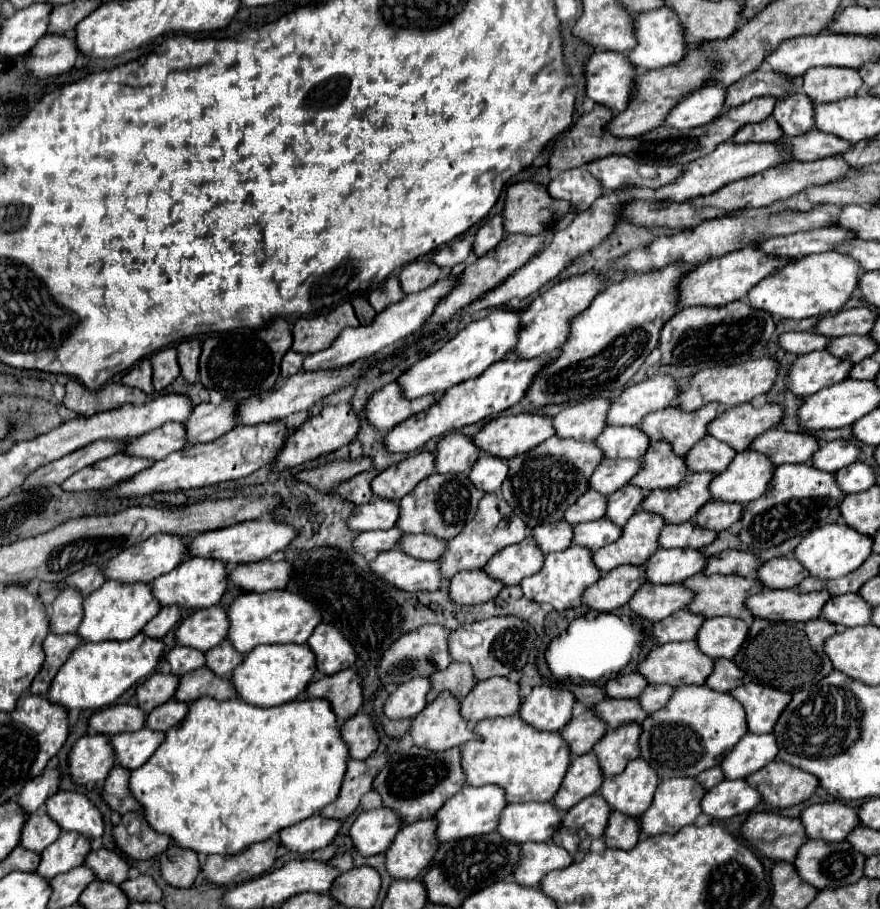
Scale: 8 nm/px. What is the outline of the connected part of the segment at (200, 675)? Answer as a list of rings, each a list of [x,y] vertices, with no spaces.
[[[202,667],[202,669],[196,669],[196,671],[182,675],[178,689],[174,693],[174,699],[182,701],[182,703],[192,703],[200,697],[228,701],[228,699],[236,697],[236,691],[228,679],[214,677],[214,673],[210,673],[210,669]]]

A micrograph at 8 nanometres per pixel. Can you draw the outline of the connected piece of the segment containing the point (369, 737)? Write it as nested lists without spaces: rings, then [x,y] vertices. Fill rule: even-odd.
[[[356,713],[354,717],[350,717],[340,727],[340,733],[342,741],[346,741],[348,745],[348,755],[352,759],[362,761],[370,757],[370,753],[378,747],[378,733],[374,729],[374,723],[364,713]]]

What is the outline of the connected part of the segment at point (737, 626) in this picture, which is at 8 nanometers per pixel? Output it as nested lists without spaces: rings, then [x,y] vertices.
[[[712,617],[706,619],[696,635],[698,649],[708,657],[732,659],[734,651],[742,647],[748,627],[742,619],[734,617]]]

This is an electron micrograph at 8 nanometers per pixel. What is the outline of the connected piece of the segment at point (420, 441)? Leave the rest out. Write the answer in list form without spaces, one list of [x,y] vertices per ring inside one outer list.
[[[508,359],[508,361],[498,361],[490,365],[490,369],[486,369],[482,375],[470,381],[462,381],[462,385],[454,385],[454,389],[448,389],[426,411],[412,415],[410,419],[402,421],[392,431],[388,431],[384,435],[384,449],[388,453],[410,453],[420,449],[432,437],[442,437],[450,431],[462,429],[464,425],[472,425],[490,415],[498,415],[506,411],[508,407],[516,405],[524,397],[530,385],[530,379],[534,379],[534,373],[538,373],[538,369],[542,369],[542,363],[546,365],[546,361],[550,359],[528,359],[528,361]]]

